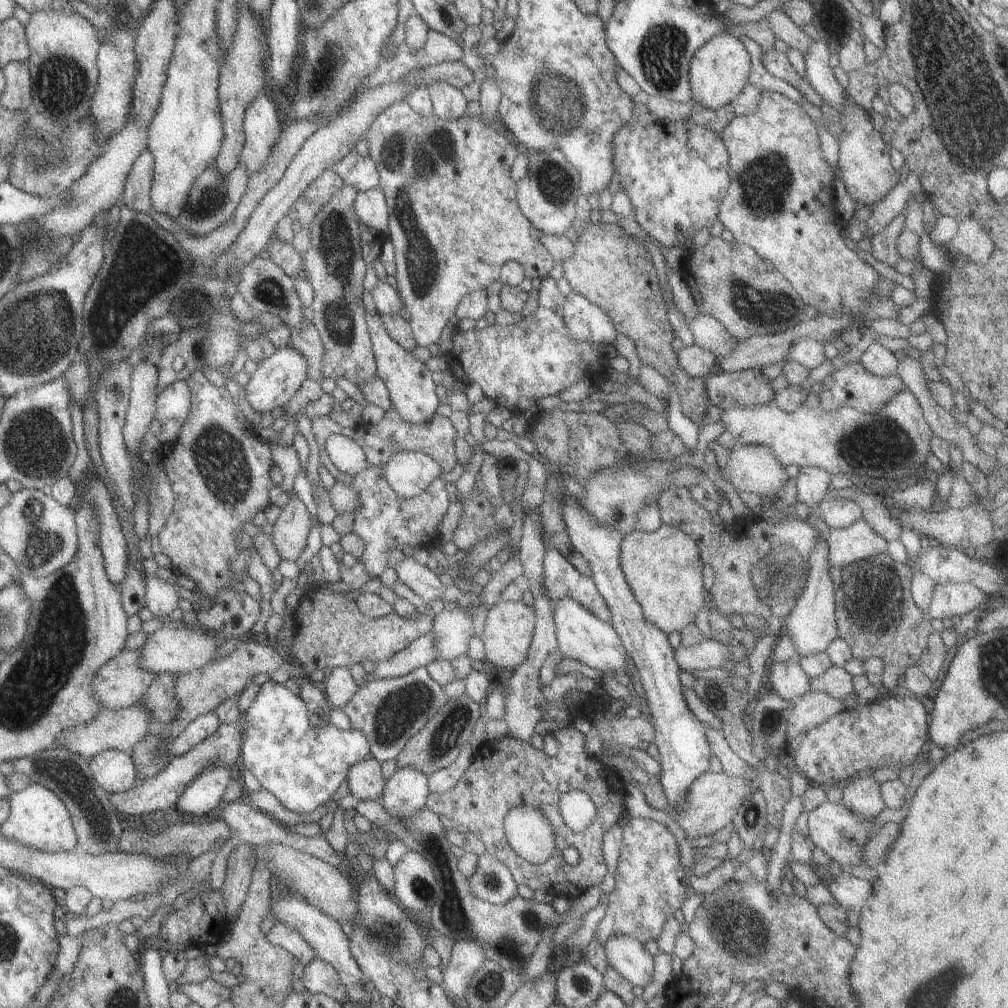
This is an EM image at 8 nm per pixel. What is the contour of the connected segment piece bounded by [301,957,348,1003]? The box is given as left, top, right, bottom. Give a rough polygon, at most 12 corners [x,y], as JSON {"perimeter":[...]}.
{"perimeter":[[318,957],[304,965],[301,982],[310,994],[348,1001],[334,967]]}

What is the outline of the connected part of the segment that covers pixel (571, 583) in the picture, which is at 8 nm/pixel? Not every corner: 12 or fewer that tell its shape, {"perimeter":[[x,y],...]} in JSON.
{"perimeter":[[556,548],[543,558],[550,602],[568,596],[604,622],[606,601]]}

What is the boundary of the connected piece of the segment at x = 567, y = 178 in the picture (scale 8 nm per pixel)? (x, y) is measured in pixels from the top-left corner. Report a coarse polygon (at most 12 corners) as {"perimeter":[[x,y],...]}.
{"perimeter":[[558,148],[528,151],[516,200],[526,220],[565,235],[579,172]]}

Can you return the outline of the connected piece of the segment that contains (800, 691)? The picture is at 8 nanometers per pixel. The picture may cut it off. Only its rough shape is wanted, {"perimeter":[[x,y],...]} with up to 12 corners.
{"perimeter":[[793,658],[771,666],[769,689],[795,701],[810,677]]}

